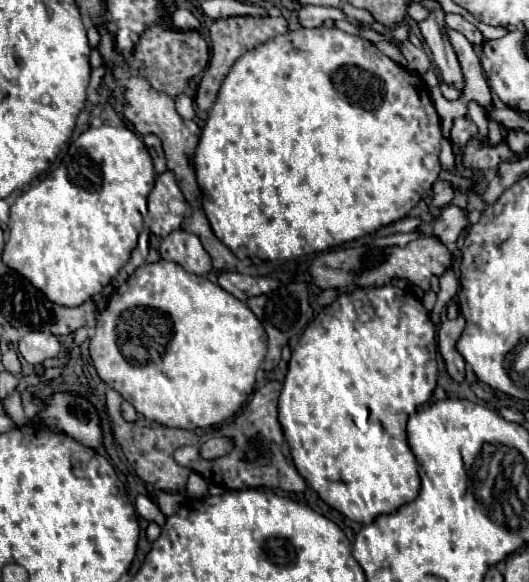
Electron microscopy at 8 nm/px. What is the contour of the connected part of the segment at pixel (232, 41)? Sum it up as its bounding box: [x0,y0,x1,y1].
[196,16,288,110]

